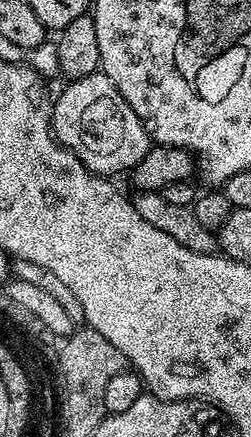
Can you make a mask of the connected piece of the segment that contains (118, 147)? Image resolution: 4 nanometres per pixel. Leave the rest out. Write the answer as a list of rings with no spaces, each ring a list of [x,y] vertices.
[[[103,73],[74,79],[64,84],[61,96],[53,99],[53,137],[61,146],[66,147],[92,174],[113,177],[116,171],[132,172],[133,166],[149,152],[151,140],[147,129],[139,121],[135,109],[115,89],[115,85]]]

